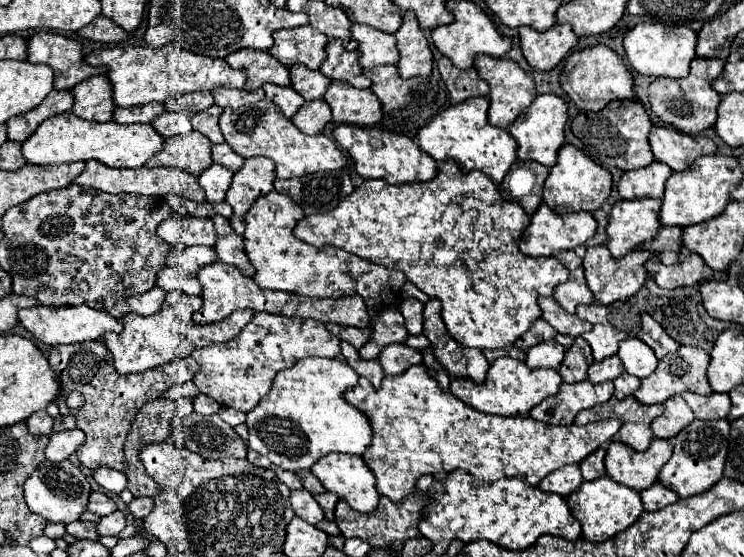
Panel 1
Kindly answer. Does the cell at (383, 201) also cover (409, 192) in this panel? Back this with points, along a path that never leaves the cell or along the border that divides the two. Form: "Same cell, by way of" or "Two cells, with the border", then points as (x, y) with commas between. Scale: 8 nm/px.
Same cell, by way of (398, 208)

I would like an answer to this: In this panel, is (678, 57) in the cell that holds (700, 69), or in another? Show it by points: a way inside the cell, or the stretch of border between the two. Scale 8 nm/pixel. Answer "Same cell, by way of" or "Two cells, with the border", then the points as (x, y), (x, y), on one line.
Two cells, with the border (653, 78), (669, 77), (677, 79), (687, 77), (690, 74), (690, 65), (693, 63), (693, 60), (697, 56)

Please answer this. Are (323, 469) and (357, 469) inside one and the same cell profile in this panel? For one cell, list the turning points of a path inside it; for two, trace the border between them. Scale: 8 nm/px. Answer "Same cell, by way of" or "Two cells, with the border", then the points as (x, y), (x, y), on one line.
Same cell, by way of (357, 470)

